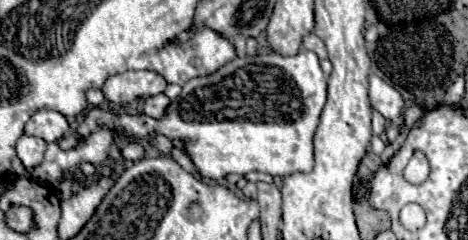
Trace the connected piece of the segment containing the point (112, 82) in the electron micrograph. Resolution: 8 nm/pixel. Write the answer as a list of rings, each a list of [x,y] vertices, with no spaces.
[[[124,71],[110,75],[102,85],[104,99],[116,105],[128,105],[138,97],[152,97],[166,89],[166,81],[154,71]]]

